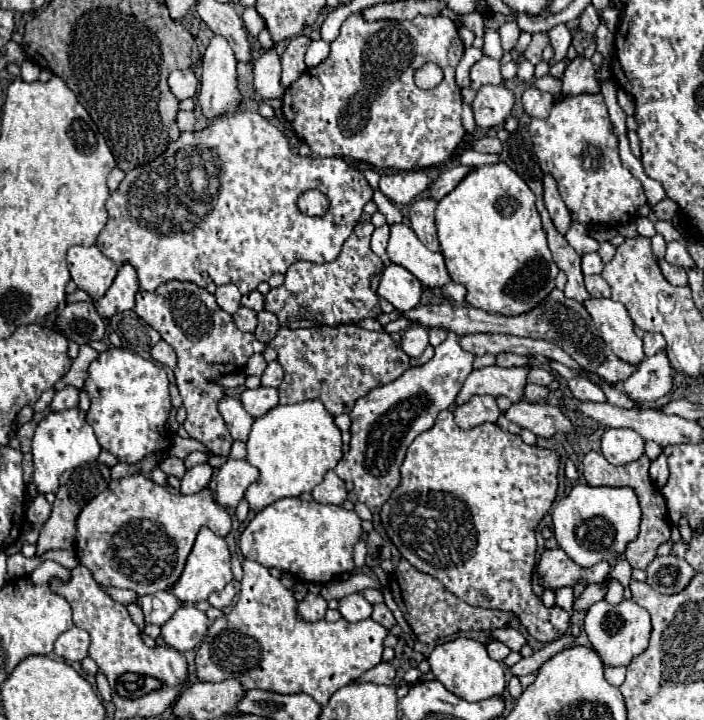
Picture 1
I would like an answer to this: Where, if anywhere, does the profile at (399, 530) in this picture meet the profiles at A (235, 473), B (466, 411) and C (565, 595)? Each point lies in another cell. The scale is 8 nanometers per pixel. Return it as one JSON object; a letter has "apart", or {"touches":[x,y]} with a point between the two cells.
{"A":"apart","B":{"touches":[471,427]},"C":{"touches":[562,608]}}

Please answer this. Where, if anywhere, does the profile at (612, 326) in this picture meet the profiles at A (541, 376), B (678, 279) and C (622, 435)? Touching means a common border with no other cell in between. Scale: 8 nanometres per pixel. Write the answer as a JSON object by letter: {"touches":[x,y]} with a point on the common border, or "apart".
{"A":"apart","B":"apart","C":"apart"}

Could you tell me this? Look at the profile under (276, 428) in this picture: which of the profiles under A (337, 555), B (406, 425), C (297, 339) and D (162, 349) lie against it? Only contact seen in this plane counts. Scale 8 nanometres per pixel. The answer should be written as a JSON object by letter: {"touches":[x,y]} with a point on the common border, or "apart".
{"A":{"touches":[276,500]},"B":{"touches":[338,462]},"C":{"touches":[310,399]},"D":"apart"}

